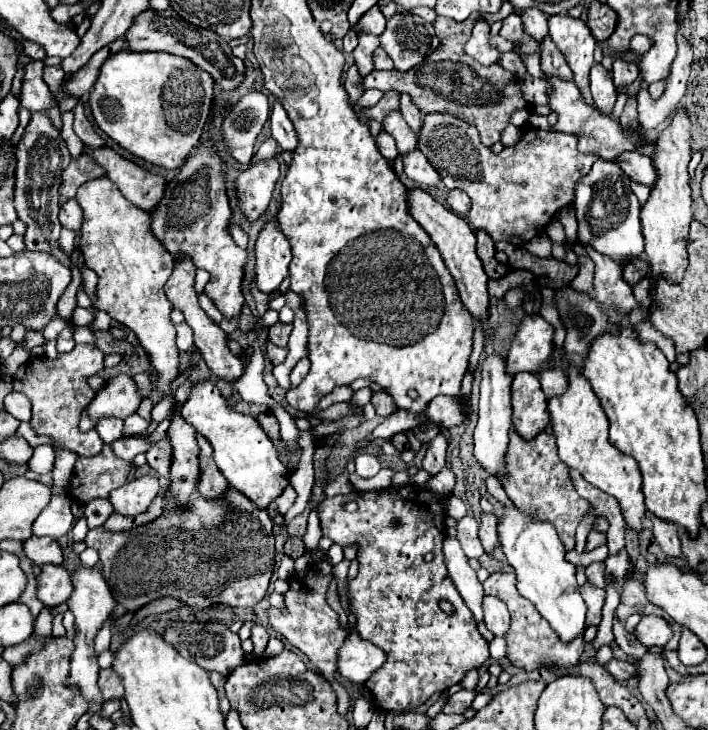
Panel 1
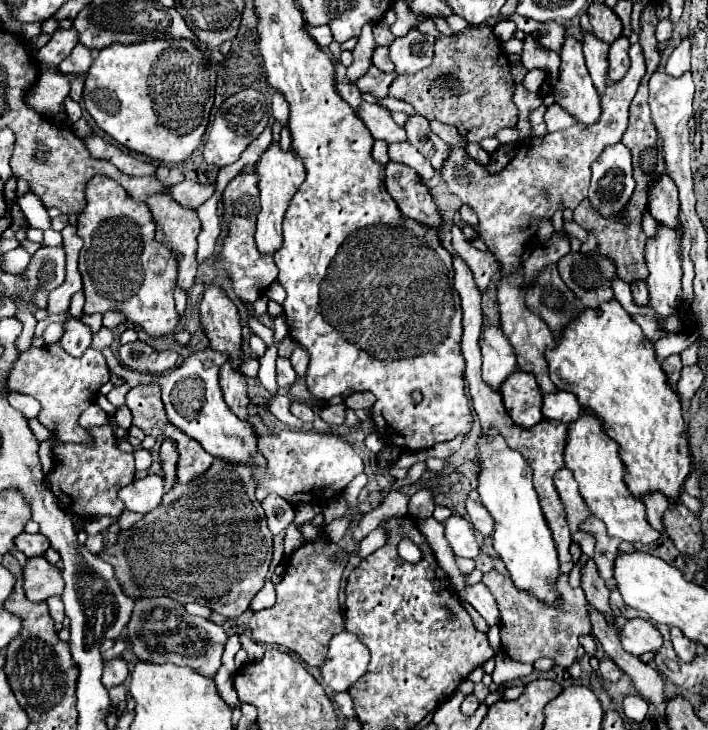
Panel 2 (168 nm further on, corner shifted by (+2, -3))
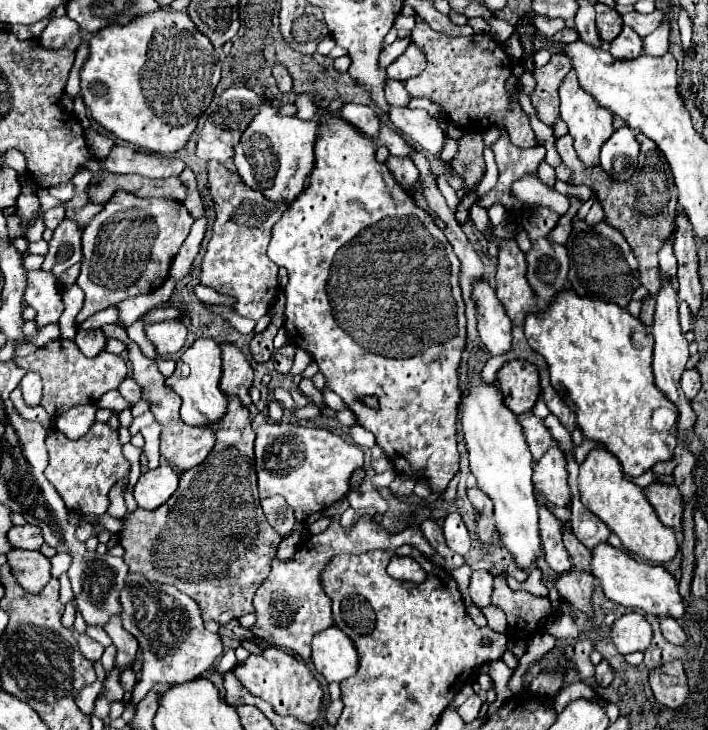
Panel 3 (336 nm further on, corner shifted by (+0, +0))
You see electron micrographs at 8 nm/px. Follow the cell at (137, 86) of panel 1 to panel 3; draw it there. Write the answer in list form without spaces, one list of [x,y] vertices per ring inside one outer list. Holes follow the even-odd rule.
[[[158,11],[138,17],[130,25],[110,25],[90,39],[90,59],[80,71],[82,97],[92,117],[118,139],[130,141],[158,155],[172,155],[186,147],[200,115],[208,109],[220,81],[220,63],[212,43],[196,29],[186,13]]]

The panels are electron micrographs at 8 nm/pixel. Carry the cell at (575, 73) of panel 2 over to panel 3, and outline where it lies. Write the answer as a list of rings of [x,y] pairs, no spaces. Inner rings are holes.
[[[570,69],[570,73],[564,77],[564,81],[562,81],[562,85],[560,85],[560,117],[562,117],[564,123],[568,125],[568,133],[574,137],[574,149],[576,149],[578,157],[580,157],[588,167],[598,165],[600,147],[602,147],[604,141],[608,141],[610,135],[614,133],[612,113],[610,113],[610,109],[598,105],[598,101],[596,101],[588,91],[584,91],[584,89],[578,85],[578,79],[576,79],[574,69]]]

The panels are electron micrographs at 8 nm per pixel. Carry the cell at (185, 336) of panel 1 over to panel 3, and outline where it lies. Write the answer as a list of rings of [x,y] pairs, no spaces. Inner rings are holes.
[[[180,319],[146,325],[144,331],[162,357],[178,353],[186,343],[186,327]]]

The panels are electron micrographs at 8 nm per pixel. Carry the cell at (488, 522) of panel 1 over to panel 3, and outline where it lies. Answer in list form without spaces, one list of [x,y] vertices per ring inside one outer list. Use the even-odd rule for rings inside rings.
[[[468,489],[466,495],[480,517],[492,517],[492,501],[480,489]]]

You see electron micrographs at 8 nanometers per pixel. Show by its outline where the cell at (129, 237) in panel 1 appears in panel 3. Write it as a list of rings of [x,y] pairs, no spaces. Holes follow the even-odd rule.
[[[118,189],[82,233],[82,269],[76,285],[86,293],[76,323],[118,303],[118,297],[146,295],[168,277],[170,263],[186,241],[194,219],[184,205],[164,199],[138,199]]]

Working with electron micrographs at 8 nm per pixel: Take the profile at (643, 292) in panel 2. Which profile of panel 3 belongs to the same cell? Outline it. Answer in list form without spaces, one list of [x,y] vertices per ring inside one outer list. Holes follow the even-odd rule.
[[[648,295],[642,299],[642,313],[640,313],[640,321],[644,325],[652,325],[652,315],[654,315],[654,297]]]

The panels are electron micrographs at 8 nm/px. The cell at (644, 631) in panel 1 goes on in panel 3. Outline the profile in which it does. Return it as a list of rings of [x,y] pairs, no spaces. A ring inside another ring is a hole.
[[[640,613],[622,615],[612,625],[612,641],[622,655],[646,651],[652,643],[652,627]]]

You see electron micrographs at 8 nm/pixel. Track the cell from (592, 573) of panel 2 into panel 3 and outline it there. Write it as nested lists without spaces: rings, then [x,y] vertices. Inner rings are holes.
[[[564,529],[564,545],[566,545],[570,557],[574,559],[574,567],[576,567],[578,571],[590,573],[590,561],[592,561],[590,551],[588,551],[588,549],[574,537],[574,533],[570,533],[568,529]]]

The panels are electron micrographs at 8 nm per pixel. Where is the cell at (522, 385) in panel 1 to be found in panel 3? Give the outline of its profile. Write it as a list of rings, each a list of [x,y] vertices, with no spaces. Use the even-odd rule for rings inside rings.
[[[510,361],[498,371],[498,387],[504,395],[504,405],[516,413],[530,413],[540,397],[538,369],[528,361]]]

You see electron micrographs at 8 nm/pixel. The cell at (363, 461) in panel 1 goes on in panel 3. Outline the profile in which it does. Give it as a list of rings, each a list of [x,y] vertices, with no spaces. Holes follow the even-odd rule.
[[[262,413],[252,419],[252,429],[256,431],[254,451],[260,499],[282,495],[294,509],[298,521],[304,521],[312,513],[324,511],[340,501],[350,489],[352,473],[364,465],[362,449],[328,429],[274,423],[262,417]]]

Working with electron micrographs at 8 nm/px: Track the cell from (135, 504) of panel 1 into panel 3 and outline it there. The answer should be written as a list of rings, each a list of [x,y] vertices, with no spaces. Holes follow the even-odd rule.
[[[160,465],[154,471],[140,475],[134,485],[134,499],[140,509],[156,509],[168,501],[178,487],[178,473],[170,465]]]

